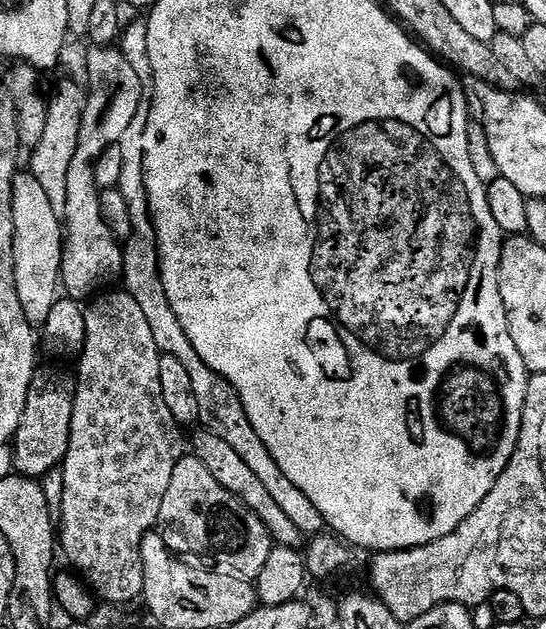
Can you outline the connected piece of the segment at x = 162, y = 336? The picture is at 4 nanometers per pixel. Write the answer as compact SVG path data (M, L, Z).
M144 21L133 22L130 26L128 23L120 35L119 48L123 52L127 64L134 69L143 96L140 97L138 111L135 112L130 127L123 132L123 136L118 142L123 159L122 175L117 189L129 208L132 226L131 236L126 238L122 245L124 268L121 280L124 289L126 293L135 296L139 308L143 308L143 316L147 316L147 324L151 324L155 344L161 349L161 353L175 356L175 360L180 360L187 367L187 372L191 375L191 388L195 388L195 400L199 400L200 425L204 429L210 430L215 436L219 436L219 440L225 441L247 463L247 468L251 468L251 472L255 472L255 476L259 476L259 480L263 480L263 488L267 488L267 492L271 492L271 496L279 504L279 508L283 508L283 512L287 512L287 518L299 528L303 536L320 536L326 533L327 527L319 508L315 508L315 504L311 504L311 500L307 500L307 496L303 496L303 492L299 492L299 488L295 488L295 484L291 484L291 480L287 480L287 476L283 476L279 464L275 464L271 452L267 452L267 444L263 444L263 440L259 440L259 432L255 432L255 428L251 428L251 420L247 420L247 412L243 408L235 388L224 376L215 373L203 360L203 356L199 356L199 352L195 352L191 340L187 340L187 332L183 332L183 324L179 324L179 316L175 316L175 308L171 308L171 300L167 300L158 260L157 233L150 216L145 173L143 172L143 134L147 128L147 121L150 120L155 94L154 72L151 69L150 52L146 46L146 23Z

